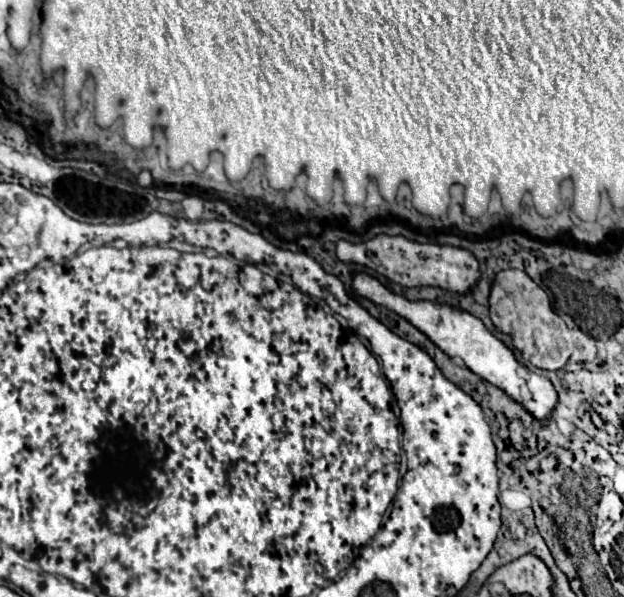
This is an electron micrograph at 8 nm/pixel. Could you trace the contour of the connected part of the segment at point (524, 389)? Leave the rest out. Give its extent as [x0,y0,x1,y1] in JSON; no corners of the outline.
[351,273,559,421]

